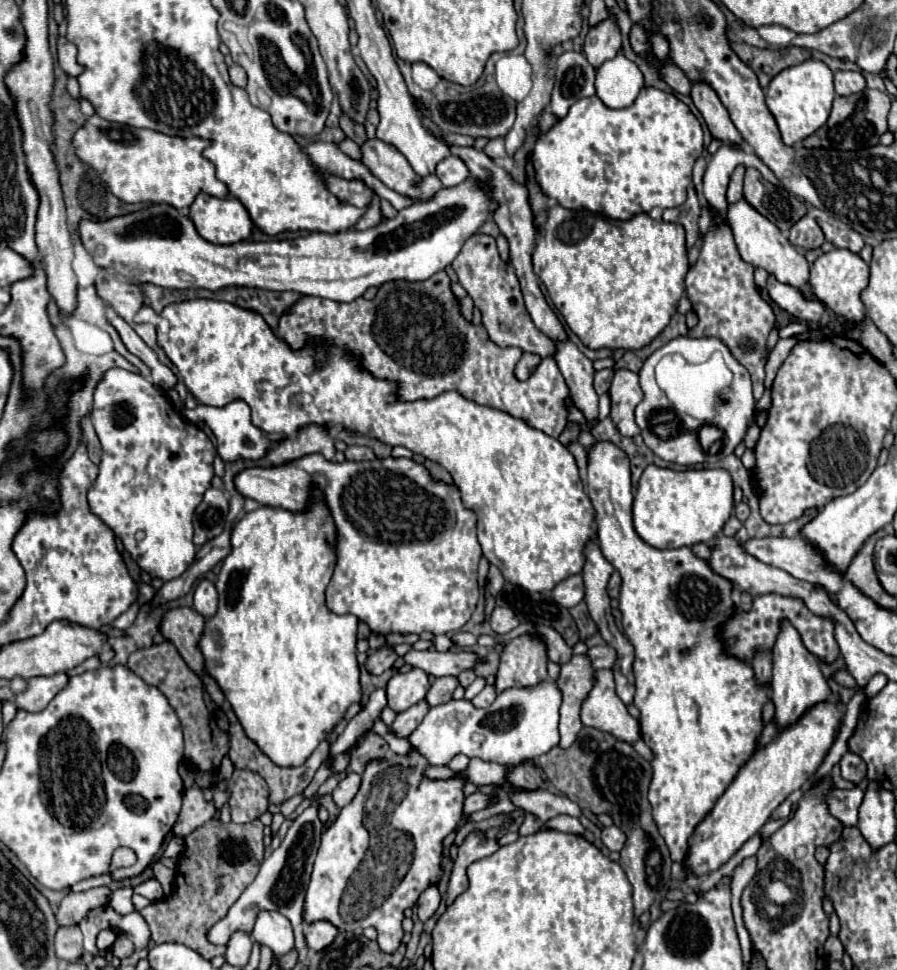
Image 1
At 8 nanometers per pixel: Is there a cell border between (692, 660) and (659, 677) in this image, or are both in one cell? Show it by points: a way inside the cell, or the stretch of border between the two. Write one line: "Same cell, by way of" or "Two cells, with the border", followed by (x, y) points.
Same cell, by way of (687, 679)

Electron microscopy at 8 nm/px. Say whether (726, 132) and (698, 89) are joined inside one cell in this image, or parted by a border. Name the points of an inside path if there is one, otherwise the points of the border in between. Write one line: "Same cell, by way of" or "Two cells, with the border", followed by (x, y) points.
Same cell, by way of (696, 98)

